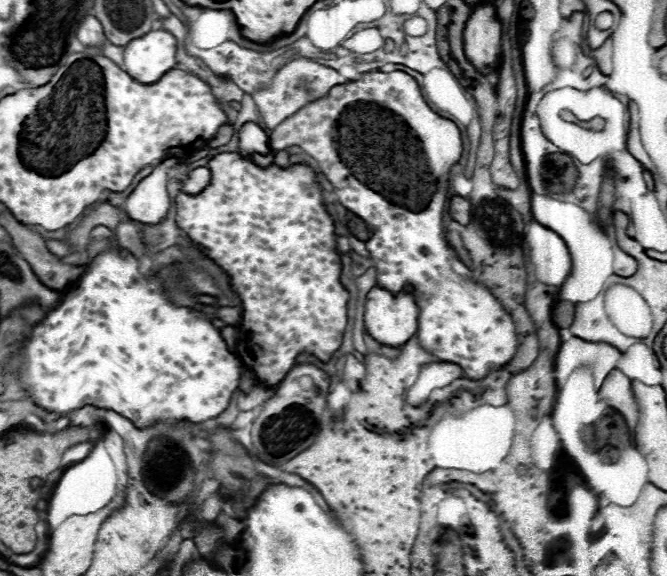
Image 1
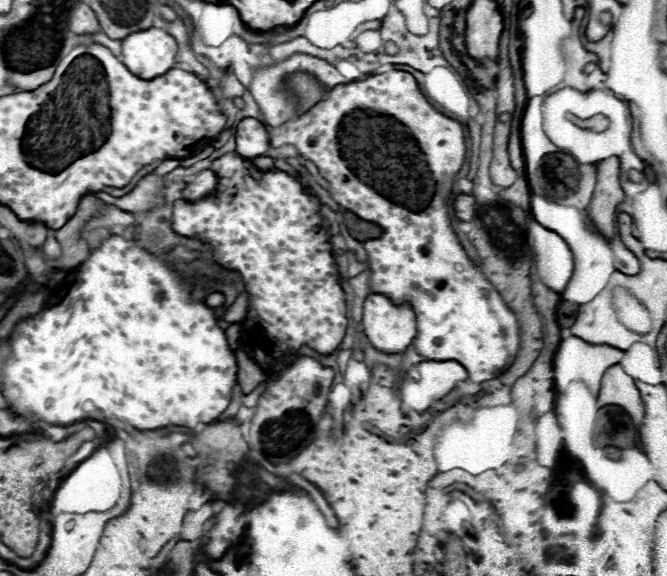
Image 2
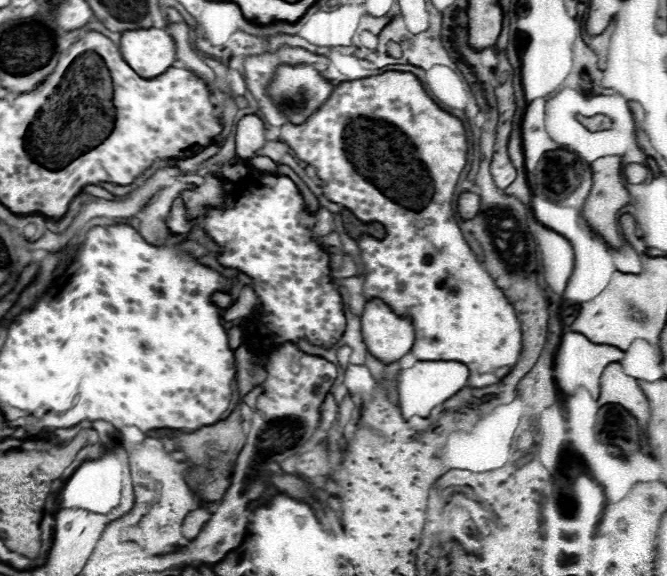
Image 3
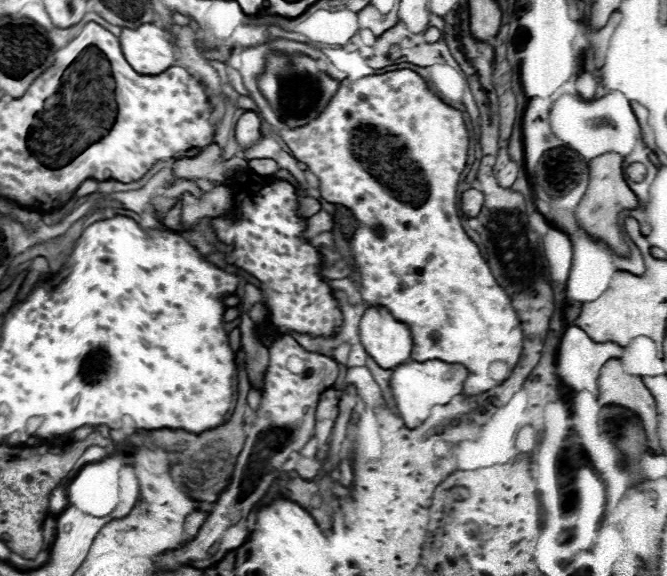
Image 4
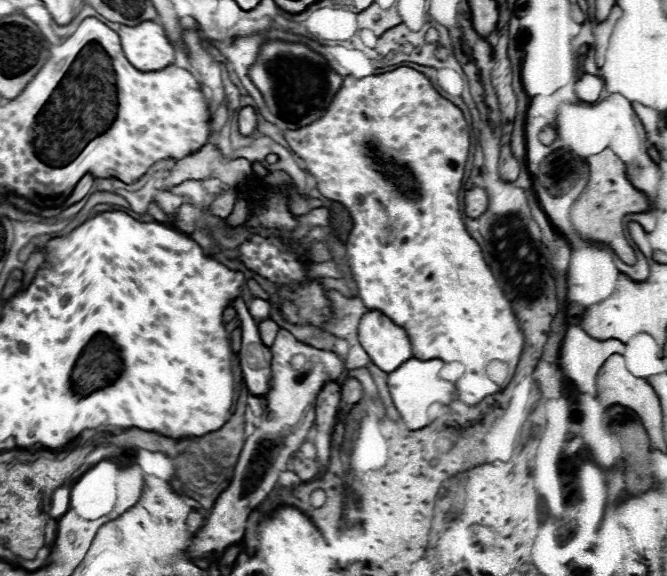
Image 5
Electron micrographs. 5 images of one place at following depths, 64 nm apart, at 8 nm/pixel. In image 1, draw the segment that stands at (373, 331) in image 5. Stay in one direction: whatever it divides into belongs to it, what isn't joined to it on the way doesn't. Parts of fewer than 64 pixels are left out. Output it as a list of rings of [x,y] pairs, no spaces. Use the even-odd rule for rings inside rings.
[[[380,286],[368,292],[364,324],[368,334],[380,344],[402,346],[416,334],[420,308],[412,296],[412,290],[392,294]]]

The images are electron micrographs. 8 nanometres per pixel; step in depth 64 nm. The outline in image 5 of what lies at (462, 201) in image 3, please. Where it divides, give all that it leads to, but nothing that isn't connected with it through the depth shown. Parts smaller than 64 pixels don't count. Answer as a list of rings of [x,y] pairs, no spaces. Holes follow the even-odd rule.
[[[472,188],[464,196],[464,210],[470,218],[478,218],[488,206],[488,196],[482,188]]]

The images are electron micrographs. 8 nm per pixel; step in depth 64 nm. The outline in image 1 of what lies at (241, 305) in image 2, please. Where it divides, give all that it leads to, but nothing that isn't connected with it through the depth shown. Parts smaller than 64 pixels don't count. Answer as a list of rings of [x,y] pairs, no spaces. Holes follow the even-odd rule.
[[[234,306],[234,308],[218,308],[214,316],[220,318],[222,322],[226,322],[228,326],[234,326],[234,324],[238,324],[240,318],[242,318],[242,308],[240,308],[240,306]]]

